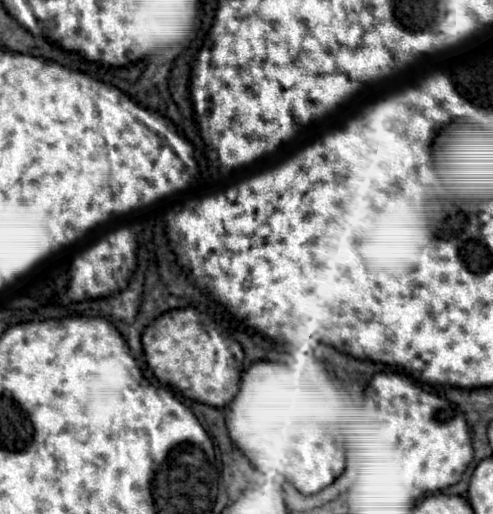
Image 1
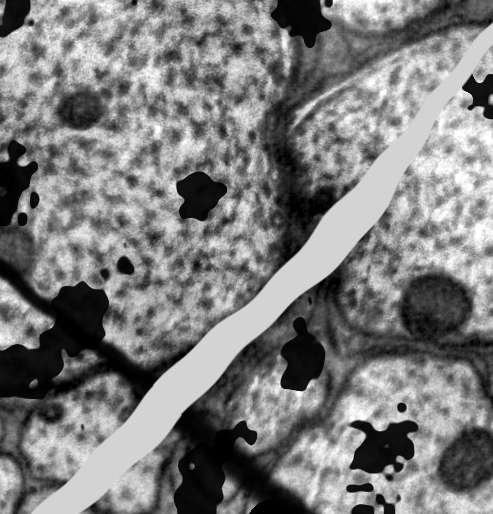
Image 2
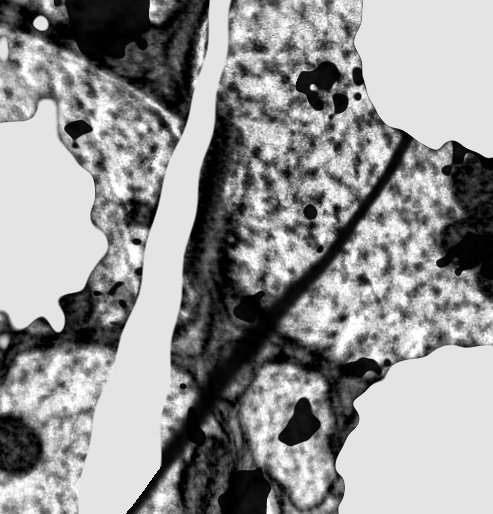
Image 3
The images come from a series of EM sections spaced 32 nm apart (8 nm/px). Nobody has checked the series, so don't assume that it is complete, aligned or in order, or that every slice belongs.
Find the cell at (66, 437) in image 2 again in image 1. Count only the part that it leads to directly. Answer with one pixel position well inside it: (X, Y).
(416, 443)

